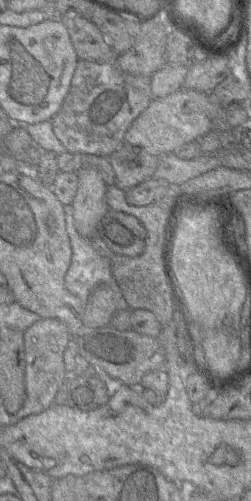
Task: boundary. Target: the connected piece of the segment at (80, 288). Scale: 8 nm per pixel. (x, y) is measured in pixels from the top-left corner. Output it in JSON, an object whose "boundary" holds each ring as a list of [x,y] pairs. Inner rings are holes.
{"boundary":[[[63,205],[65,227],[70,240],[71,263],[64,278],[66,289],[87,302],[91,292],[100,284],[115,284],[111,272],[110,259],[100,256],[92,247],[90,240],[82,237],[76,230],[73,206]]]}

